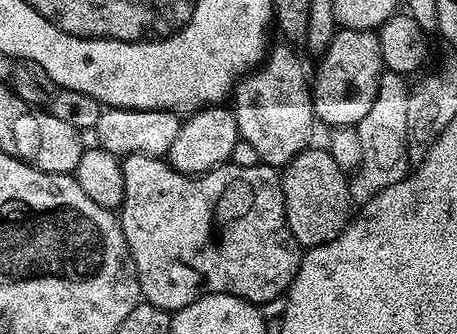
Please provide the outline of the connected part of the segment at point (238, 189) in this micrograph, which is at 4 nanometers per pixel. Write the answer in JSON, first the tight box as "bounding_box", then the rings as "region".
{"bounding_box":[119,154,303,312],"region":[[[146,154],[128,155],[121,162],[121,167],[123,168],[123,192],[125,195],[119,211],[119,221],[137,269],[141,297],[144,301],[151,303],[152,306],[158,306],[160,310],[176,312],[187,304],[199,300],[205,294],[230,294],[236,298],[244,298],[247,302],[262,304],[275,300],[276,297],[284,295],[288,291],[301,263],[303,248],[297,243],[287,224],[281,176],[274,167],[262,164],[255,168],[239,168],[232,164],[222,164],[207,171],[206,174],[184,174],[169,165],[164,157],[152,158]]]}

